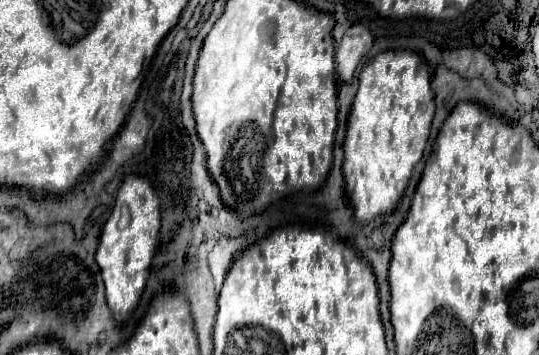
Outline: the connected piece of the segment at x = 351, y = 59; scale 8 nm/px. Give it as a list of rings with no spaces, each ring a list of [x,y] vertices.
[[[354,24],[346,30],[346,34],[342,36],[342,42],[336,50],[336,68],[338,68],[338,76],[344,82],[352,80],[360,58],[370,48],[372,48],[372,34],[370,34],[368,28]]]

